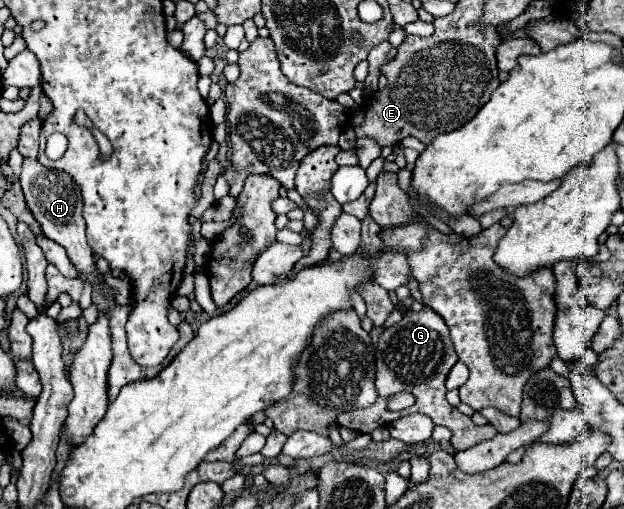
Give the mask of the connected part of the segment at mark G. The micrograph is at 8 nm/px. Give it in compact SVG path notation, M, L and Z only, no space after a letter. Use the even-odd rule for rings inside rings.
M424 306L420 312L408 312L398 324L392 328L386 328L378 342L376 342L376 390L378 400L364 410L354 412L342 412L338 416L338 424L356 432L372 432L380 426L388 426L394 420L408 416L408 414L426 414L432 418L436 426L446 426L452 430L452 446L454 450L466 450L478 442L490 440L498 430L492 424L476 426L470 416L458 412L456 406L452 406L444 396L444 380L450 372L450 368L458 362L448 326L432 308ZM398 392L412 392L416 402L400 412L388 410L388 396L394 396Z

